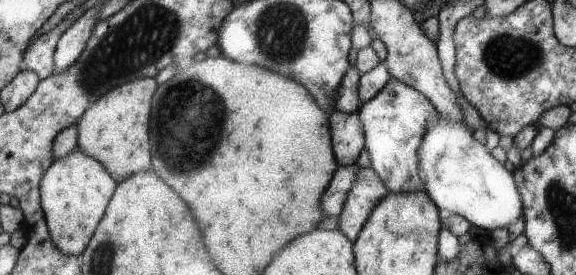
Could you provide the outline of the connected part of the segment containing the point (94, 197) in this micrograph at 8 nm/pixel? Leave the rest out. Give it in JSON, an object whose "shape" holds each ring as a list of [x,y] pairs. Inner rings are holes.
{"shape":[[[72,150],[68,155],[53,158],[53,164],[47,169],[41,182],[41,203],[45,212],[49,235],[57,249],[66,256],[77,257],[85,250],[96,224],[100,222],[106,204],[112,198],[112,190],[116,190],[114,179],[107,170],[93,157],[86,156],[78,150]]]}

